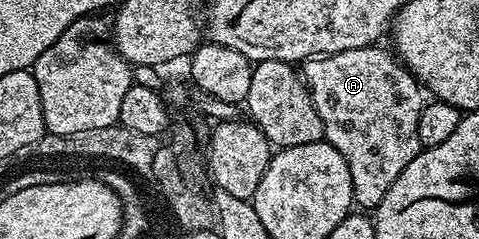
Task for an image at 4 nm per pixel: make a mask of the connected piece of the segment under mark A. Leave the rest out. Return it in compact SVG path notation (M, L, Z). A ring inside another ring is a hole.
M376 44L324 54L307 59L301 66L301 77L310 89L317 116L321 116L323 137L345 156L354 205L367 212L385 200L393 180L419 155L417 120L421 120L425 105L419 79L390 49L381 47Z

